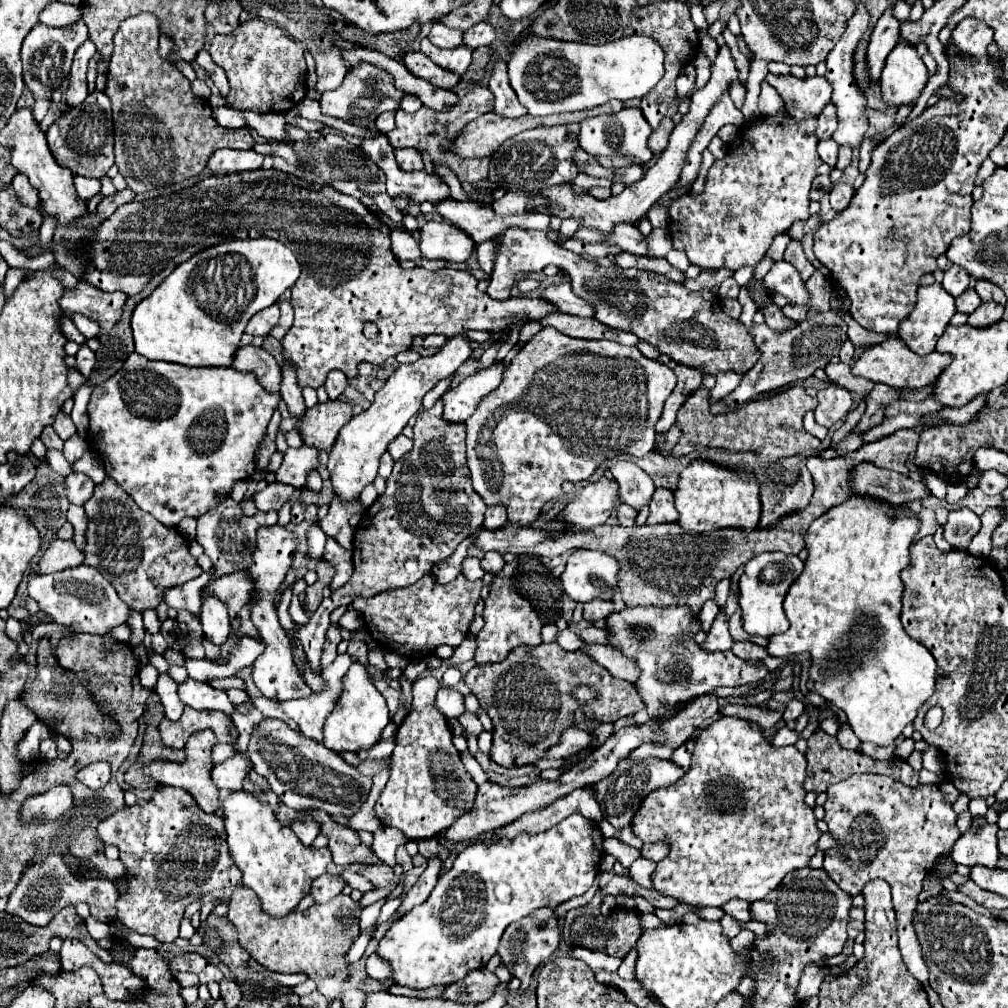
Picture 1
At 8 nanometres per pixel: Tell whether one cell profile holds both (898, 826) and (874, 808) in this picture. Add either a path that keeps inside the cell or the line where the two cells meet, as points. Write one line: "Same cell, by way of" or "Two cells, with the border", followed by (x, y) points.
Same cell, by way of (895, 826)

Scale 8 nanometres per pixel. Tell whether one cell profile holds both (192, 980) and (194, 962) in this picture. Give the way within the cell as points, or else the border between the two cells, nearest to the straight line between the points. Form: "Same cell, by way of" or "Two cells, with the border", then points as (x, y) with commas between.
Two cells, with the border (171, 970), (194, 973), (195, 975), (199, 976)

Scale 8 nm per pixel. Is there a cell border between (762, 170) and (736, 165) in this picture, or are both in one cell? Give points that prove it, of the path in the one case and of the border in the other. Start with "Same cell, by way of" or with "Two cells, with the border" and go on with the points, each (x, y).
Same cell, by way of (762, 167)

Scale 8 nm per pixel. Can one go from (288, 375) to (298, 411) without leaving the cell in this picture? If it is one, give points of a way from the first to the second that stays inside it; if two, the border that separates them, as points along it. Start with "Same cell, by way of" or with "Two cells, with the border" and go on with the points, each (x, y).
Same cell, by way of (293, 392)

